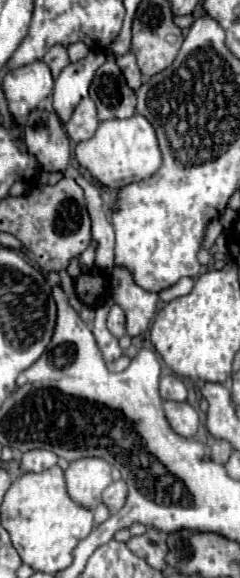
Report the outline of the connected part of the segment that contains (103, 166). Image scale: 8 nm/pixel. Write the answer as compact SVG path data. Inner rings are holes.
M134 114L126 120L114 118L100 122L96 134L90 140L78 142L76 160L97 182L108 188L122 188L126 184L140 182L152 176L162 164L154 128L150 122L146 122L146 118L142 118L142 114Z

